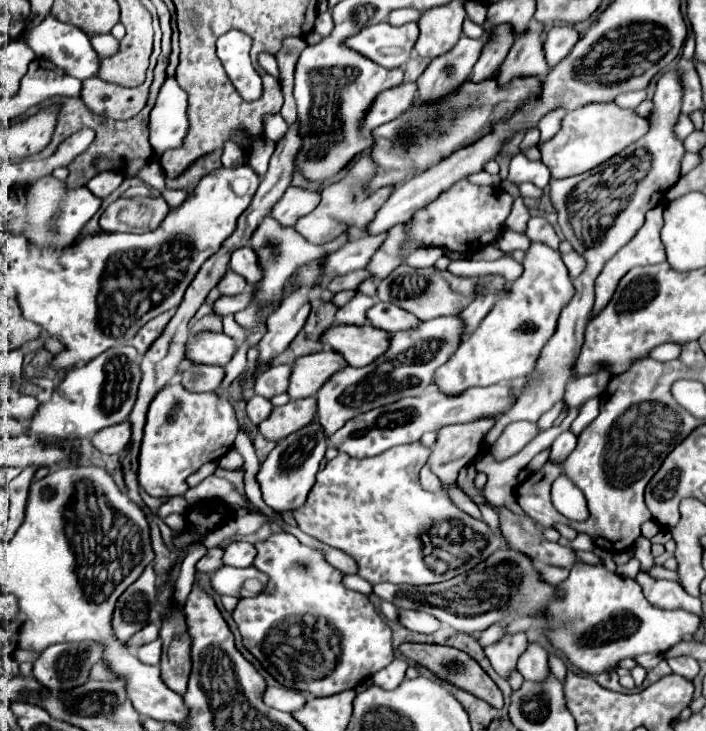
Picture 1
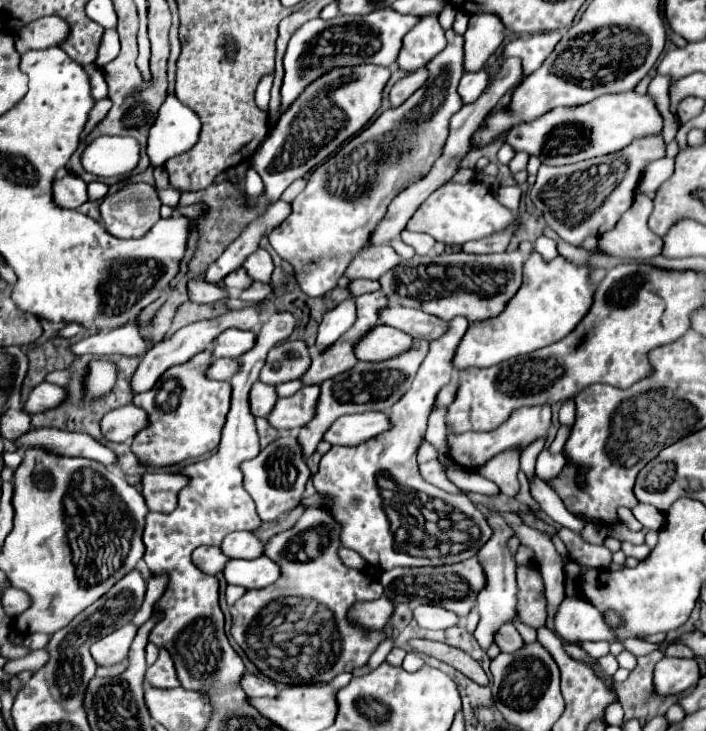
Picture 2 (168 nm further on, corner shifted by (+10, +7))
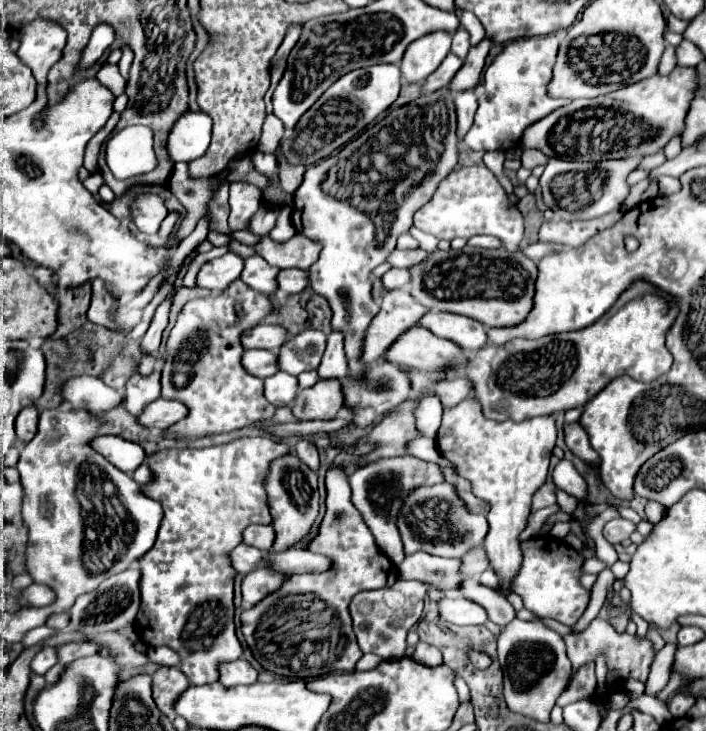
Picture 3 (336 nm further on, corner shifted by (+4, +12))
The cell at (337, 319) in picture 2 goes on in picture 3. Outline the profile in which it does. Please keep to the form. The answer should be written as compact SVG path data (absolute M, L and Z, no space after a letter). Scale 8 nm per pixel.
M331 332L327 338L327 350L323 354L319 366L319 378L345 378L347 372L347 358L343 350L343 336L339 332Z

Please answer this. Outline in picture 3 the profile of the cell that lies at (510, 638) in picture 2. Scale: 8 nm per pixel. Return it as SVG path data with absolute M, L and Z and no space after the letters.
M463 580L461 584L463 584L459 588L461 596L481 604L487 610L489 620L493 620L501 628L507 626L515 618L515 610L513 610L513 606L507 602L507 598L503 594L499 594L499 592L487 588L487 586L481 586L481 584L473 582L473 580Z

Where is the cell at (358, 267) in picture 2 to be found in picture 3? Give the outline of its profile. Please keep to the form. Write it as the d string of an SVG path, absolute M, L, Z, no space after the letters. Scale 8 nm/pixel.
M415 248L415 250L395 250L391 254L391 260L387 260L389 264L393 264L393 268L409 268L415 266L419 262L423 262L429 256L429 252L425 252L423 248Z

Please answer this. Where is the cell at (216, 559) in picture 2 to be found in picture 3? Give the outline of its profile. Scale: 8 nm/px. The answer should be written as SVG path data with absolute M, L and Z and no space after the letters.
M239 544L239 548L235 548L235 552L231 552L231 560L233 560L233 568L239 574L247 574L263 562L263 552L259 552L253 546Z

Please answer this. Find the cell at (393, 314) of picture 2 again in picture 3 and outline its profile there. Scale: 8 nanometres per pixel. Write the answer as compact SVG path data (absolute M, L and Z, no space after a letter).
M429 312L429 316L423 316L421 324L433 334L459 344L463 350L477 352L479 348L487 346L485 326L473 318L449 312Z

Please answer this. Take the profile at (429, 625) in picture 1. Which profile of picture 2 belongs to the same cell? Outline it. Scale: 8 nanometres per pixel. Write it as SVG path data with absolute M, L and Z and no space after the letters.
M417 605L413 609L413 619L423 629L447 629L459 623L459 617L449 613L447 609L441 609L437 605Z

